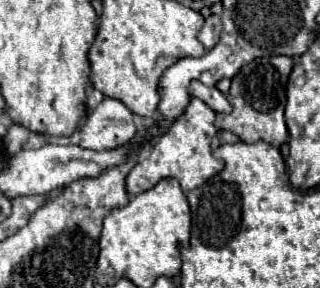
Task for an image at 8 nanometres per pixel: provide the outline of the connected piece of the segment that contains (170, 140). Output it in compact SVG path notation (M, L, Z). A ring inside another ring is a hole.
M190 98L186 112L170 126L170 130L166 134L162 134L152 144L150 154L146 158L142 158L130 170L130 174L126 178L126 192L130 196L136 196L136 194L150 190L162 178L176 178L180 182L184 194L188 194L190 190L202 186L208 178L218 174L224 168L224 162L216 160L212 156L212 148L210 148L210 142L212 142L214 134L218 132L214 126L214 116L216 116L216 112L212 108L208 108L202 100Z

